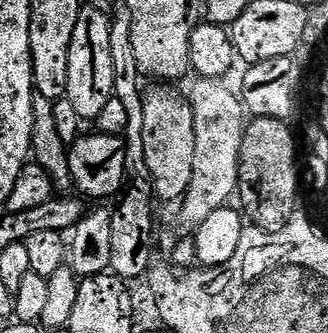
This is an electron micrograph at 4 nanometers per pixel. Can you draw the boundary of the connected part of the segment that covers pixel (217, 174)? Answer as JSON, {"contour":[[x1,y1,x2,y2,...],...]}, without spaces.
{"contour":[[199,78,194,92,189,92,189,100,194,104,195,113,195,167,192,169,191,184,180,200,182,206,182,223,189,229,196,229,216,209,227,206,235,198,238,190,238,158,244,130,244,108,237,90,234,91,226,84,225,78,205,79]]}

